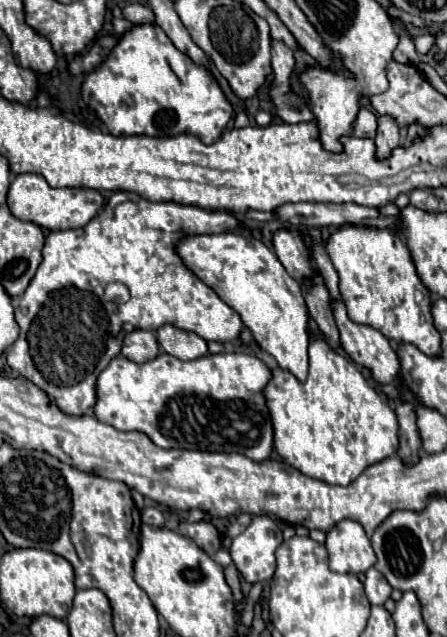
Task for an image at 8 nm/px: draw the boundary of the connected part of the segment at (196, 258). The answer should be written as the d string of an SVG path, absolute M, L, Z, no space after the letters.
M251 234L189 236L177 244L177 252L185 266L241 316L259 348L269 352L279 368L303 382L307 378L307 350L311 342L309 310L303 300L301 284L289 276L275 252Z

